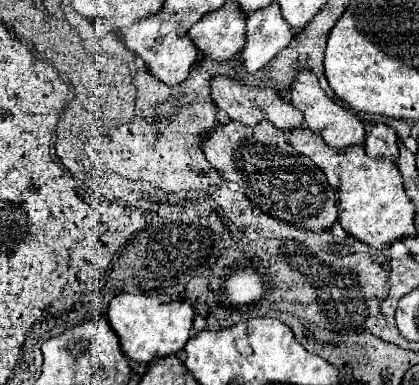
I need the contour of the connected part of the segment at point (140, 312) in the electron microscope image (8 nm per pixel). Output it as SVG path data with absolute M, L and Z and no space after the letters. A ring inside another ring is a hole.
M118 294L110 300L108 322L120 340L122 352L132 362L150 364L158 358L174 356L186 346L194 322L194 308L190 302L182 300L164 304L158 302L158 298L148 298L142 294Z

